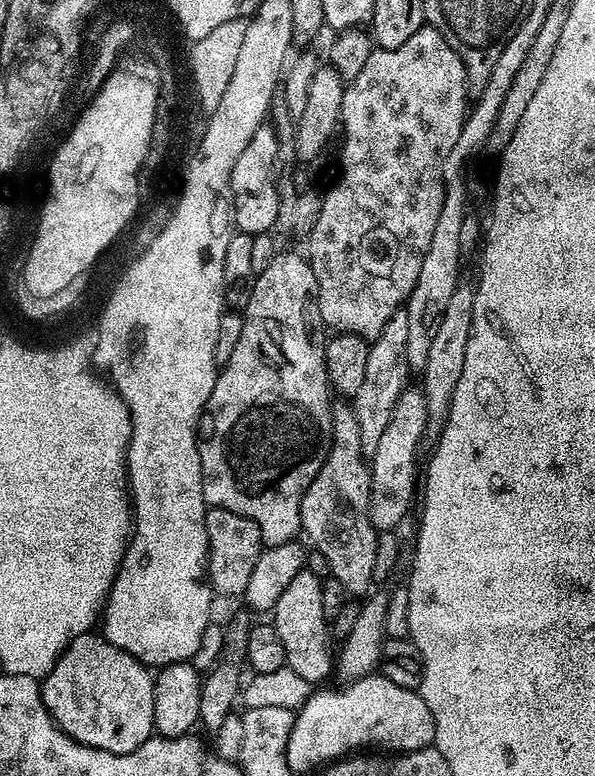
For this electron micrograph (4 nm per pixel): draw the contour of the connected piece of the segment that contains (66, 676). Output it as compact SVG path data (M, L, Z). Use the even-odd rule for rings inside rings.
M89 634L68 643L52 673L43 677L42 695L64 733L82 745L121 756L132 753L155 731L153 682L147 665L115 648L103 635Z

